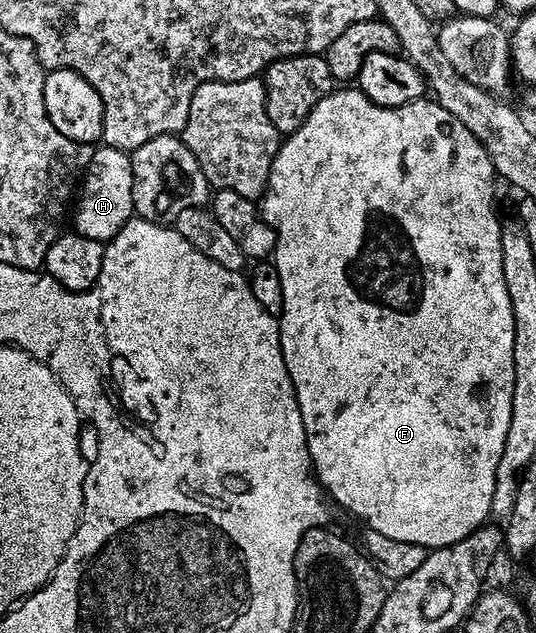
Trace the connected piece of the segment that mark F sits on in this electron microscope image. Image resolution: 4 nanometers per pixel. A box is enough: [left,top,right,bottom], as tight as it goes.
[261,87,513,551]

